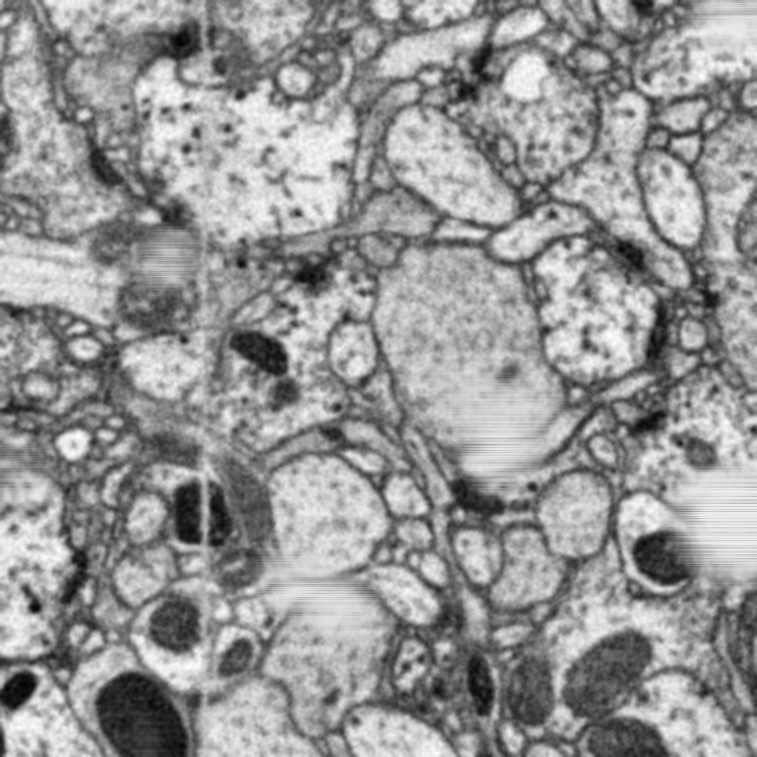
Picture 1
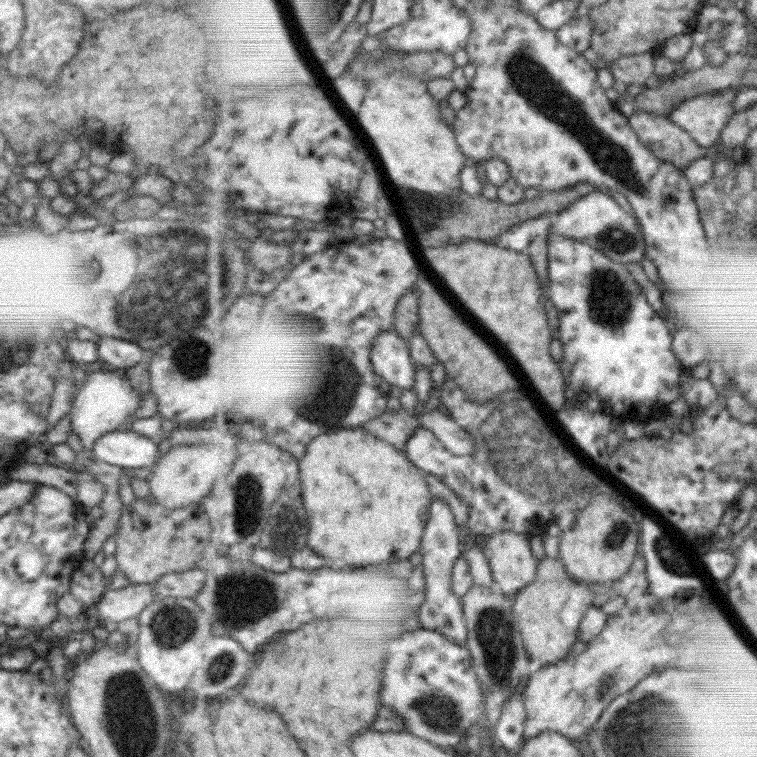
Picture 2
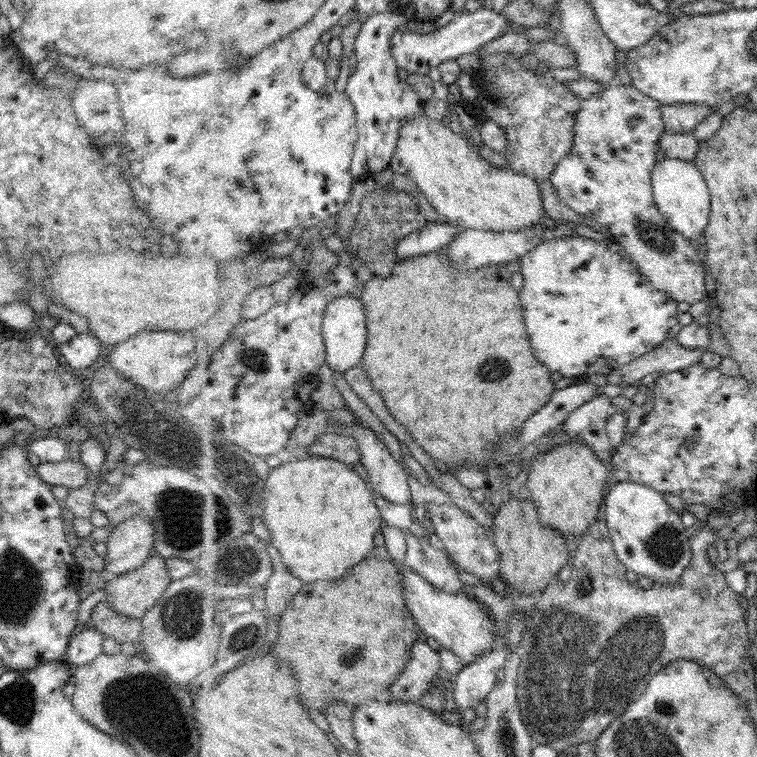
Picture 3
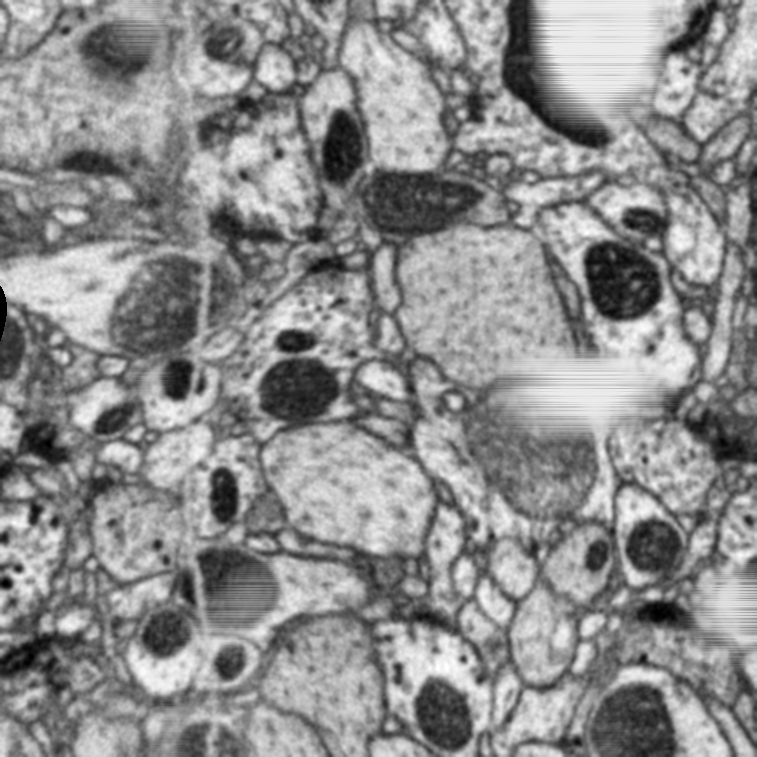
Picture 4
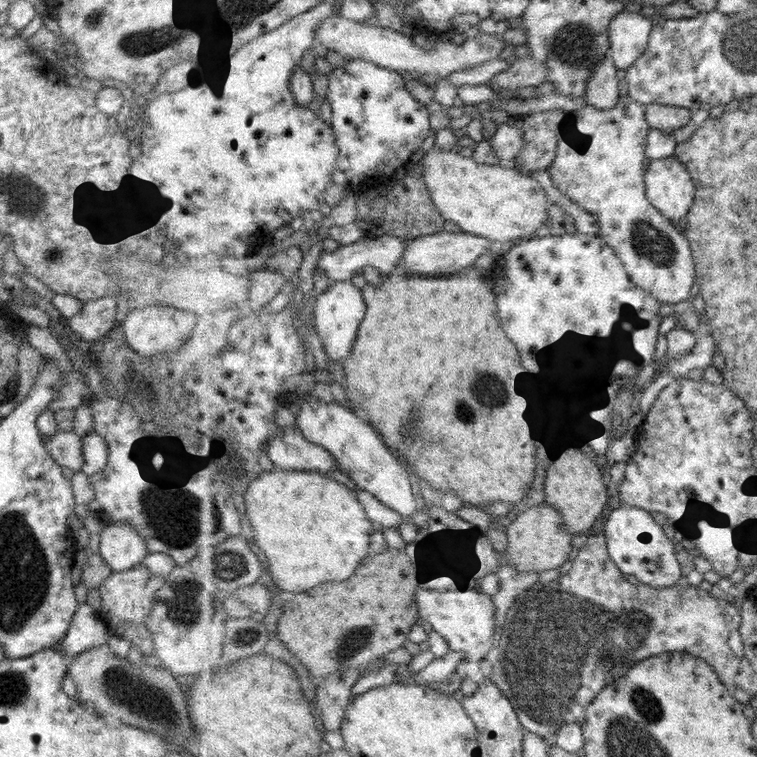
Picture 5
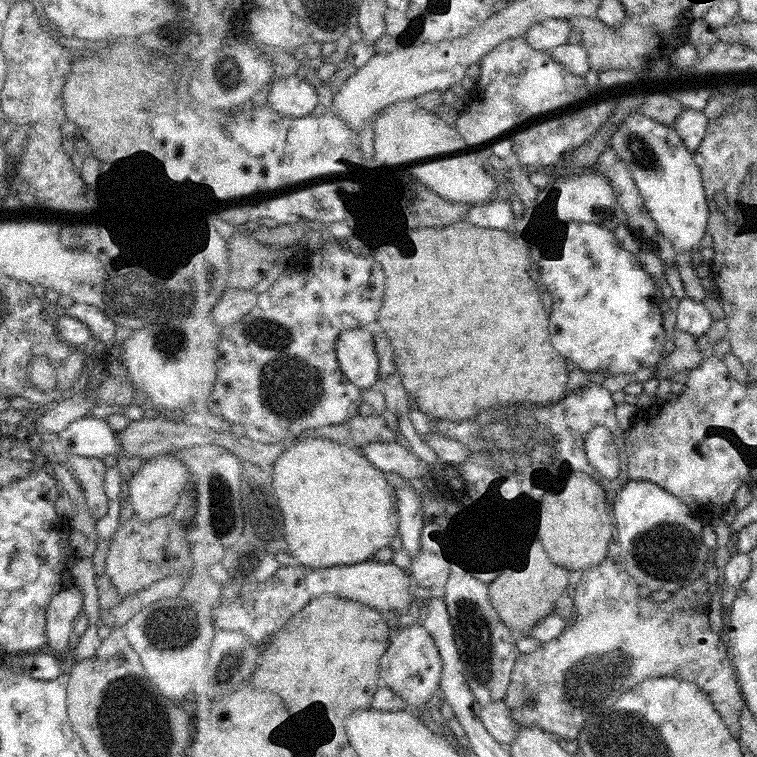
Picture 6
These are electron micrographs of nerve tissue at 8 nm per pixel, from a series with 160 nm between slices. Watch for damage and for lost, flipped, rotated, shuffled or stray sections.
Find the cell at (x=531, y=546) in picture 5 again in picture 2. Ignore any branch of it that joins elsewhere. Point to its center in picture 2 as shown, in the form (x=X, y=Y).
(x=550, y=612)

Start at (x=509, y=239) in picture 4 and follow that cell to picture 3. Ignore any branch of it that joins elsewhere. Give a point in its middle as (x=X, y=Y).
(x=445, y=347)

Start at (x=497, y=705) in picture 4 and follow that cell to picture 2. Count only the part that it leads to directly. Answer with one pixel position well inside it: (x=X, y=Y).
(x=510, y=731)

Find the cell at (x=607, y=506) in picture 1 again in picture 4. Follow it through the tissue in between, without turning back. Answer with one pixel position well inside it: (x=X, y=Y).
(x=584, y=564)

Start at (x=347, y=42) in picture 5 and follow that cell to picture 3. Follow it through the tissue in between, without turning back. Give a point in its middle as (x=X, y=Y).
(x=419, y=53)

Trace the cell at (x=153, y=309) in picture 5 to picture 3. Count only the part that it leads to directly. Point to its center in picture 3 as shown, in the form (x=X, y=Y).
(x=156, y=361)

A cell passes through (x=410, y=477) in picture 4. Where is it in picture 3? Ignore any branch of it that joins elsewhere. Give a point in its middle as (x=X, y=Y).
(x=324, y=516)

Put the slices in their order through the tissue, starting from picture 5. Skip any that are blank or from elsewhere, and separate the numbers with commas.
5, 3, 1, 6, 2, 4

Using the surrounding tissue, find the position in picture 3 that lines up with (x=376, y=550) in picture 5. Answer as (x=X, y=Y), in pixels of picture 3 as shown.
(x=373, y=540)

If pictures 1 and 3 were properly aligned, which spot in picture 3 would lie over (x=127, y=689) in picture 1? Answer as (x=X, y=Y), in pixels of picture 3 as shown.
(x=131, y=693)

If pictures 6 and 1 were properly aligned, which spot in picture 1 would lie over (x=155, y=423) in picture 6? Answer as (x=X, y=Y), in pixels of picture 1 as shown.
(x=157, y=433)

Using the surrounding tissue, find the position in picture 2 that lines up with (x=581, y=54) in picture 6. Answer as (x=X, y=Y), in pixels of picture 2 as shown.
(x=571, y=40)

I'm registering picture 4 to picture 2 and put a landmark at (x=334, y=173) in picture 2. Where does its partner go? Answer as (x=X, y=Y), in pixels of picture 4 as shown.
(x=313, y=191)

